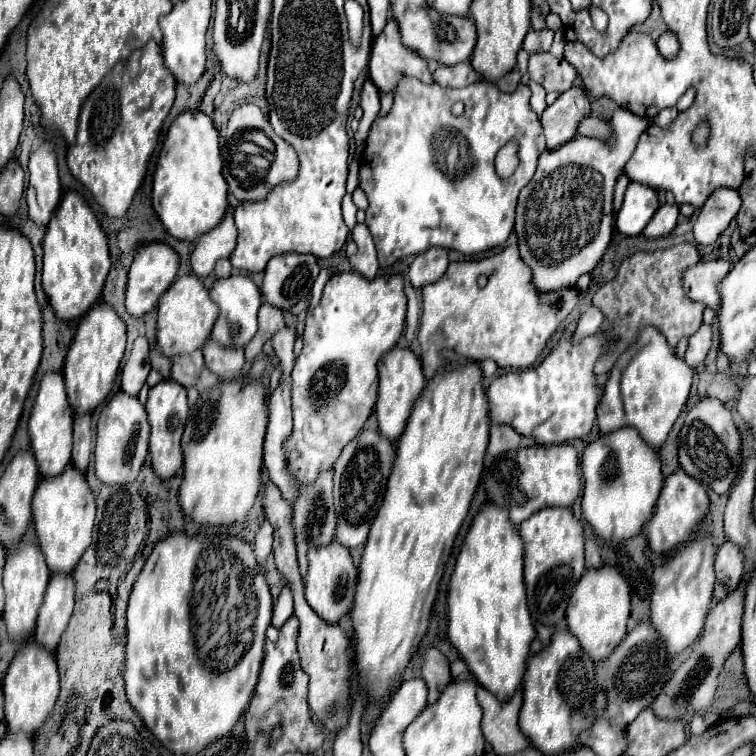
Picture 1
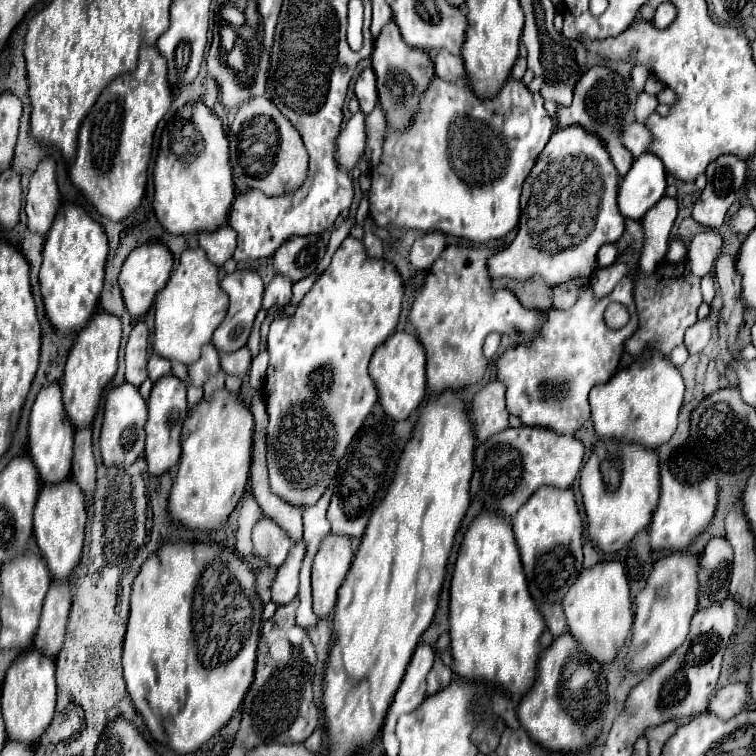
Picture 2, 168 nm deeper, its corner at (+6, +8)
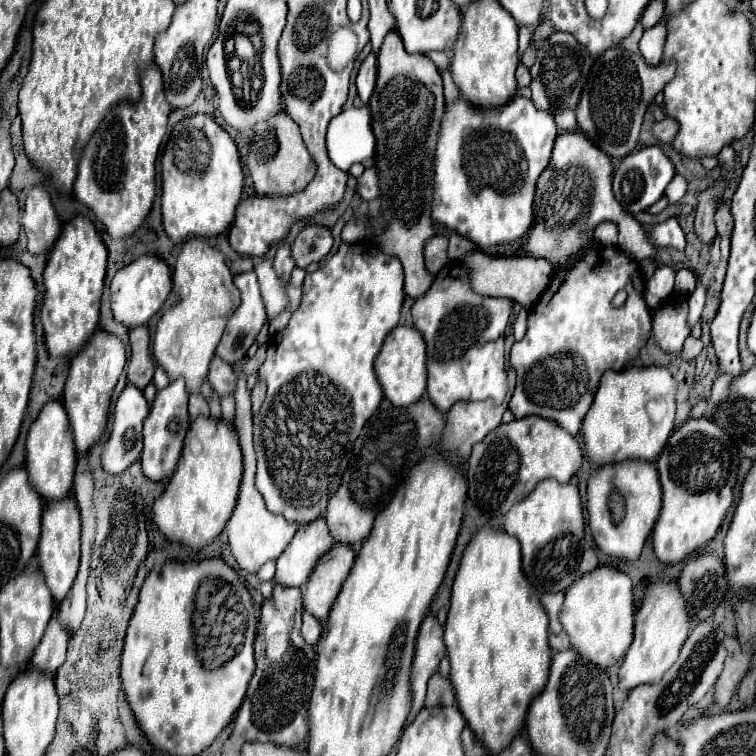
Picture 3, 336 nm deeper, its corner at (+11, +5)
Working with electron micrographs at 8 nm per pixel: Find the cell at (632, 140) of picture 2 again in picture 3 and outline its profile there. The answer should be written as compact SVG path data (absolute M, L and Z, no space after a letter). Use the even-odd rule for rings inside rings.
M665 118L665 120L655 122L655 124L651 126L651 134L659 140L659 144L667 144L667 142L671 142L671 140L675 138L675 134L677 134L677 124L675 124L671 118Z

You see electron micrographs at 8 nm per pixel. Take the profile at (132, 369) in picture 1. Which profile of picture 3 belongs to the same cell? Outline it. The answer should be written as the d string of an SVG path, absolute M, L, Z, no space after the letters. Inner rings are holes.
M137 326L129 330L131 342L131 362L127 368L127 380L137 388L145 388L153 378L153 358L149 352L149 330L147 326Z

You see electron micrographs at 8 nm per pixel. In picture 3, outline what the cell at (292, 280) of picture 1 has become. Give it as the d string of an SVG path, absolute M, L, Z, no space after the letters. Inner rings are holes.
M305 226L291 244L291 258L297 268L307 268L311 262L319 262L333 248L333 238L325 226Z

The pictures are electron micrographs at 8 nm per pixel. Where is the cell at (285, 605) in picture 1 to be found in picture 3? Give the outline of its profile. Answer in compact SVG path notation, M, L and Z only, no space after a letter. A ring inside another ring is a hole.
M323 518L301 526L289 546L277 558L273 584L279 584L283 588L301 588L317 564L317 558L321 558L329 546L333 546L333 538Z

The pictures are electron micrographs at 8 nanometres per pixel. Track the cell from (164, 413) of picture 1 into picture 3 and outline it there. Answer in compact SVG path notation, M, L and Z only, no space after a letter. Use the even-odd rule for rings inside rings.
M183 378L173 380L167 388L159 390L153 404L151 412L143 422L143 456L141 456L141 466L143 474L153 480L161 482L169 478L177 466L177 460L181 456L183 448L183 438L189 428L189 414L187 414L187 390Z

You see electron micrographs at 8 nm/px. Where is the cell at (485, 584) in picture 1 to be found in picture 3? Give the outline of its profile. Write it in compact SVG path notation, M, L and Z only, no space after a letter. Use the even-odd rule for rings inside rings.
M483 526L463 550L453 582L451 608L445 622L445 646L451 662L451 686L467 726L491 754L499 754L523 728L529 702L545 688L549 676L551 648L547 644L547 614L521 570L519 542L505 530Z

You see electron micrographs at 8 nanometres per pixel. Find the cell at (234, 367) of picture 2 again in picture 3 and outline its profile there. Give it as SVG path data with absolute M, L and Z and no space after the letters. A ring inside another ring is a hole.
M243 362L233 364L233 372L237 376L237 386L235 386L235 428L239 434L239 442L243 448L243 482L239 488L239 498L237 498L237 506L227 522L227 532L229 532L229 546L231 552L239 564L241 570L249 572L249 574L257 574L259 568L269 562L269 560L277 560L279 554L287 548L287 544L291 542L291 538L297 532L297 524L287 522L281 514L273 514L267 510L263 496L259 494L259 490L255 488L255 450L253 450L253 422L251 422L251 398L249 398L249 390L245 384L245 372L243 372Z

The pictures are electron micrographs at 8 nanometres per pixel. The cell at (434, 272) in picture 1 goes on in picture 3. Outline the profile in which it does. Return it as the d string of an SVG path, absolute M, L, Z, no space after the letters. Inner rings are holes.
M433 236L425 242L425 266L431 274L437 274L443 264L447 262L447 238L445 236Z

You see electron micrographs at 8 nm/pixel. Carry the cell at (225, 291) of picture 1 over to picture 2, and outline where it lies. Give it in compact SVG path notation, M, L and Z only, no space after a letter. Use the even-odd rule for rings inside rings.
M234 271L234 273L230 273L230 275L226 275L226 277L222 279L222 289L224 289L224 291L228 293L228 297L230 297L230 309L228 309L228 315L226 315L226 319L222 321L222 325L214 331L212 343L216 345L218 351L230 353L230 351L238 351L240 347L244 347L246 341L248 341L248 337L250 337L250 331L252 331L256 313L258 313L260 307L262 307L264 283L262 283L260 273L256 273L256 271Z

